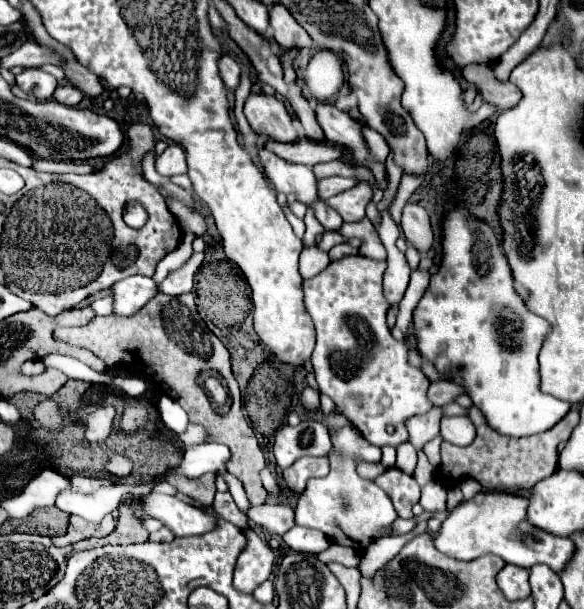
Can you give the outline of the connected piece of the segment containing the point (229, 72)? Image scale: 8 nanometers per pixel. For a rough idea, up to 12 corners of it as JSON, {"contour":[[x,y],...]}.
{"contour":[[221,58],[221,78],[235,90],[241,74],[233,58]]}

